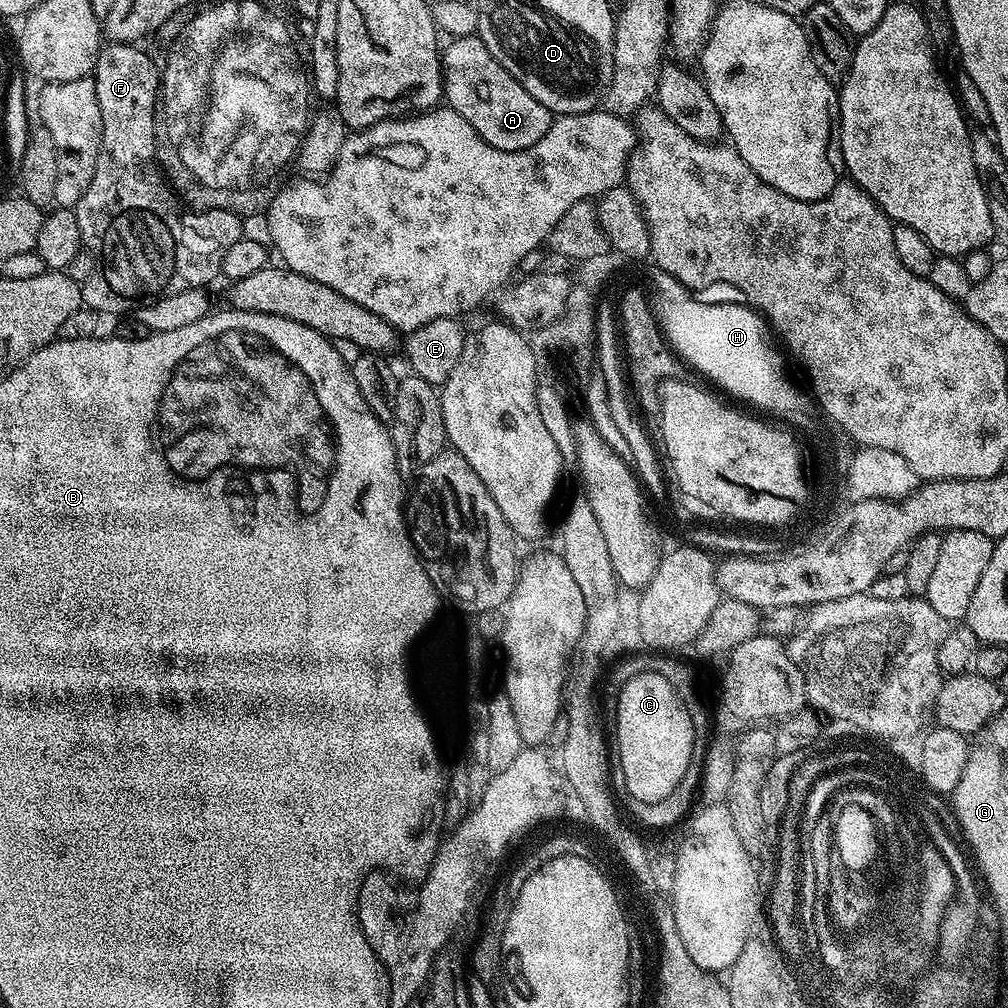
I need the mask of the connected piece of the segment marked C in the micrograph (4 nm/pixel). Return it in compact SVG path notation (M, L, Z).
M637 672L630 682L619 689L620 701L616 704L616 744L620 747L620 772L624 775L624 784L634 799L641 805L656 806L669 796L689 775L692 768L692 751L694 750L694 726L692 716L685 701L676 692L675 685L657 672Z

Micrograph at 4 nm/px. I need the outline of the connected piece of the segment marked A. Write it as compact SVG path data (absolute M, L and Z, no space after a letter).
M479 35L458 36L449 39L447 43L448 49L445 47L442 52L444 96L447 107L453 108L458 114L462 114L462 118L466 118L466 122L470 122L470 126L474 126L477 134L486 143L498 150L517 152L534 146L534 142L538 142L538 138L542 138L542 134L546 134L546 130L552 124L553 113L549 112L546 106L542 106L542 102L538 102L538 98L531 96L504 69L502 62L498 62L498 58L494 58L494 54L490 54L490 50L486 50L486 46L480 40Z

